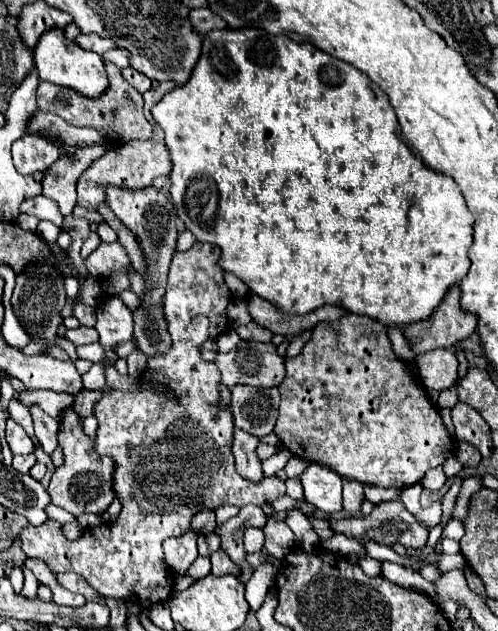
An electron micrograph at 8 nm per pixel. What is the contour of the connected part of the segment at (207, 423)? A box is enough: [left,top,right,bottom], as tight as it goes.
[20,243,286,607]

